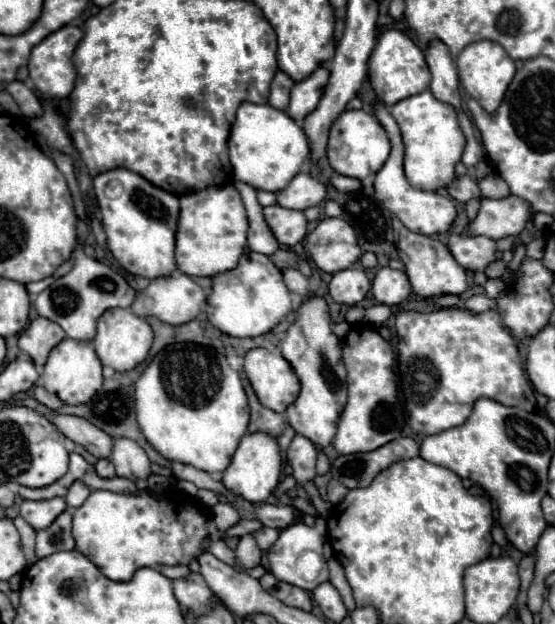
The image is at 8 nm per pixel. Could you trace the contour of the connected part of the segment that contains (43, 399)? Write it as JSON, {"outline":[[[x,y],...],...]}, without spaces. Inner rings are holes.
{"outline":[[[37,385],[37,389],[34,390],[34,397],[39,401],[39,403],[42,403],[47,407],[53,407],[53,409],[59,409],[59,407],[63,405],[61,399],[57,399],[57,395],[53,395],[53,393],[49,393],[49,391],[41,393],[39,385]]]}

